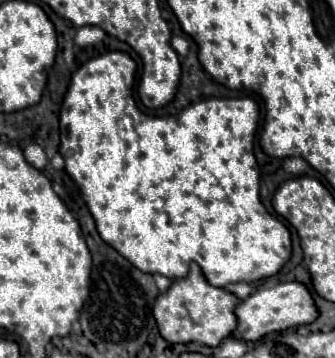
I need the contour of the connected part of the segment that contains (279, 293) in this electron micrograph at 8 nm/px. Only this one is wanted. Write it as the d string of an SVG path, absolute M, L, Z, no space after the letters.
M293 281L293 283L281 283L271 289L259 289L251 293L247 299L239 301L239 305L235 307L235 317L237 317L237 329L233 335L243 341L257 341L267 333L283 331L289 327L297 327L297 325L315 321L317 309L315 309L309 289Z

